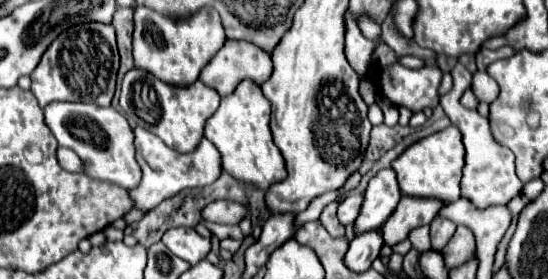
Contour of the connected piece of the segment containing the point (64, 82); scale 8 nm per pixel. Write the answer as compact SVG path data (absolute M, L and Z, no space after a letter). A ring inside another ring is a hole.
M81 23L65 29L47 47L39 65L31 73L31 91L41 107L53 101L89 101L109 107L115 93L115 77L119 69L119 53L115 45L115 29L105 23Z

